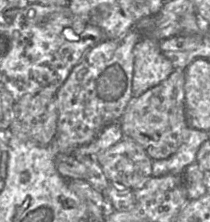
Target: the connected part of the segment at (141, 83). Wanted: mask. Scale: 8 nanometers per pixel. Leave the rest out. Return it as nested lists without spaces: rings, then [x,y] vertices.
[[[156,16],[145,17],[132,30],[142,34],[134,48],[133,97],[160,84],[175,70],[161,49],[160,41],[149,35],[154,28]]]

